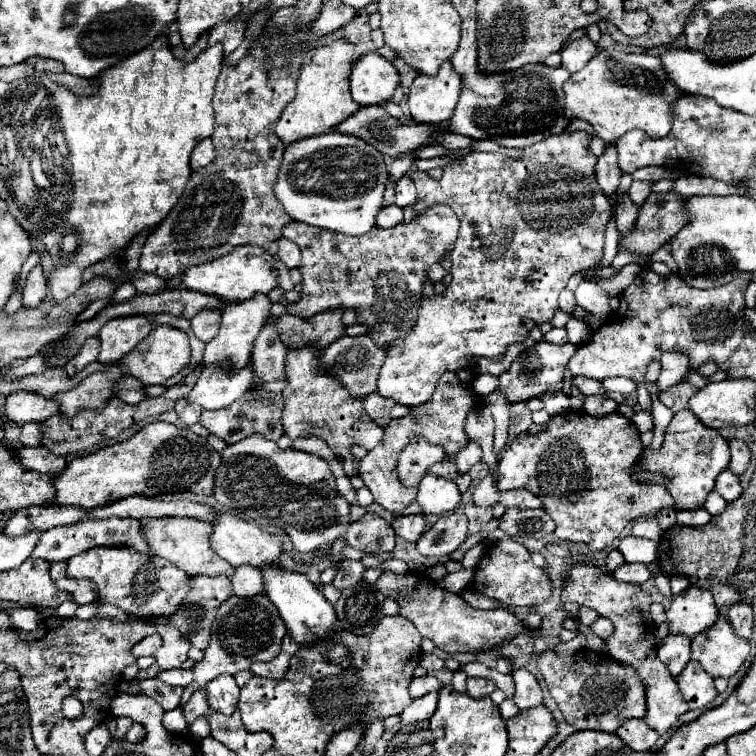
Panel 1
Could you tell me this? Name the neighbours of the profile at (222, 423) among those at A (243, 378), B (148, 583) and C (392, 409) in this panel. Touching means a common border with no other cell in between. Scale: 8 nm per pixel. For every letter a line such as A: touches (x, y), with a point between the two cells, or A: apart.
A: touches (229, 404)
B: apart
C: apart

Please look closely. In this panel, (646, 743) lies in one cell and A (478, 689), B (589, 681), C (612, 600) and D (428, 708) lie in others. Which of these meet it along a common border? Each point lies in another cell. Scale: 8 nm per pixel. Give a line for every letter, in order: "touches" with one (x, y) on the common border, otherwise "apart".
A: apart
B: touches (628, 718)
C: touches (650, 727)
D: apart

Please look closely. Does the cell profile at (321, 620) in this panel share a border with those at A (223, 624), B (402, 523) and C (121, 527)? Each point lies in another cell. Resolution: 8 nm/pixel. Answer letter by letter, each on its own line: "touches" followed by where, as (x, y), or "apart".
A: touches (278, 611)
B: apart
C: apart

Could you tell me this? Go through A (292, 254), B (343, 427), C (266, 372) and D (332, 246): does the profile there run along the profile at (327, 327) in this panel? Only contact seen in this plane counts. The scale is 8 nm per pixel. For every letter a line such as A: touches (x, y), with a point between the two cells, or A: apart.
A: apart
B: touches (305, 345)
C: touches (277, 331)
D: touches (313, 314)

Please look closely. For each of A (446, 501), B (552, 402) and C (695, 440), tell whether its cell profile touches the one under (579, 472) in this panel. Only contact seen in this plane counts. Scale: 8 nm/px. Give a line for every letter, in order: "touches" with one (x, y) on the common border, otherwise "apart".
A: apart
B: touches (560, 413)
C: touches (669, 495)

